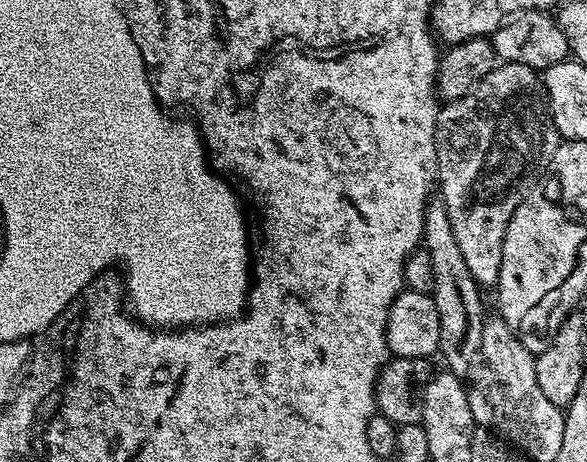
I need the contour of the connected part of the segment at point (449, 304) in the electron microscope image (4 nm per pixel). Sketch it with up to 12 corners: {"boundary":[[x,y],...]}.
{"boundary":[[441,202],[425,209],[423,247],[439,310],[444,367],[478,363],[487,319]]}

